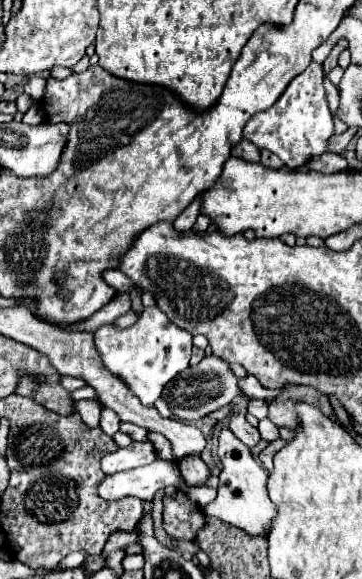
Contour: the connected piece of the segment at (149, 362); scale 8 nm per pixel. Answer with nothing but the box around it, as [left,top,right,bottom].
[95,307,191,405]

